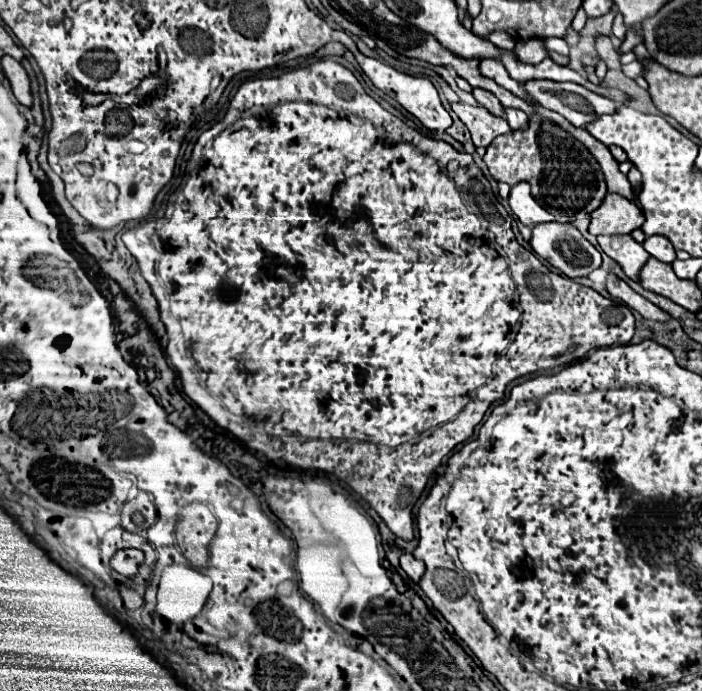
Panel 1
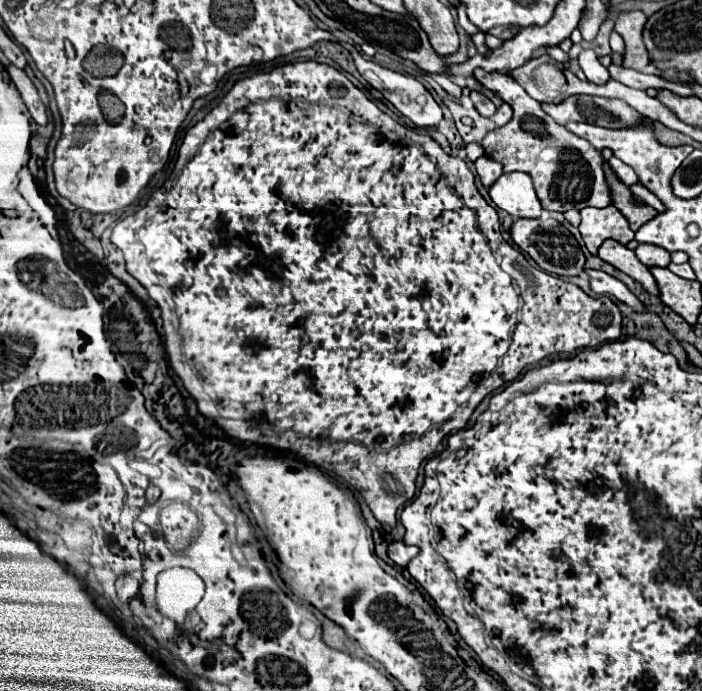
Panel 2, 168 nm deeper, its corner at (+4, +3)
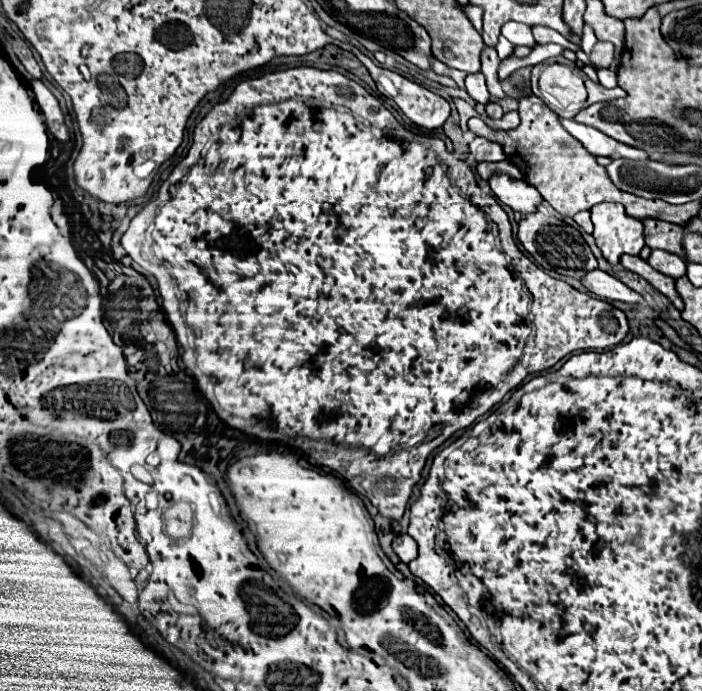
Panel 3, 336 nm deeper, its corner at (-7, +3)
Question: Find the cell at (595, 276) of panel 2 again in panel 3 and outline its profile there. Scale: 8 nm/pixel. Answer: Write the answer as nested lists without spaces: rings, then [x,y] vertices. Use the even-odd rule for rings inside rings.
[[[594,269],[590,271],[584,279],[582,279],[584,287],[594,293],[596,297],[600,299],[606,299],[606,301],[624,301],[624,303],[640,303],[642,301],[642,295],[632,291],[630,287],[626,287],[620,279],[608,275],[606,271],[600,271],[600,269]]]

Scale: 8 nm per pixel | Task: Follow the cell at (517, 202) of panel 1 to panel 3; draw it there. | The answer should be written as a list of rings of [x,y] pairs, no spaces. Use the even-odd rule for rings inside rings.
[[[494,175],[488,183],[490,183],[492,193],[504,205],[508,205],[512,211],[518,211],[522,215],[534,213],[538,205],[544,201],[538,189],[522,179],[510,179],[508,175]]]

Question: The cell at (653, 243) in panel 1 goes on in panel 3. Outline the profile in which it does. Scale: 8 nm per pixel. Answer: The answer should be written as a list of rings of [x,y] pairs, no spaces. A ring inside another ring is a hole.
[[[656,249],[656,251],[650,253],[648,263],[650,263],[656,271],[660,271],[660,273],[664,273],[664,275],[670,275],[670,277],[674,277],[674,279],[686,275],[686,263],[684,263],[684,259],[682,259],[680,255],[676,255],[676,253],[668,253],[668,251]]]

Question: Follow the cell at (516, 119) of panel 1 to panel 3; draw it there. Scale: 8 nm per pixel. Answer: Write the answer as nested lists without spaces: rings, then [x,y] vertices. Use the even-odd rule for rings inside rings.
[[[508,111],[500,121],[496,121],[496,127],[498,127],[498,129],[508,131],[508,129],[516,129],[516,127],[518,127],[518,123],[520,123],[518,111]]]

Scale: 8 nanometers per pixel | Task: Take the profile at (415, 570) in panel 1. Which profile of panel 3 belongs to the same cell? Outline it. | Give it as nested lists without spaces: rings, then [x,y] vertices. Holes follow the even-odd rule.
[[[400,533],[392,541],[392,549],[400,557],[400,561],[404,561],[404,563],[410,563],[412,559],[418,557],[418,545],[416,545],[416,541],[408,533]]]

